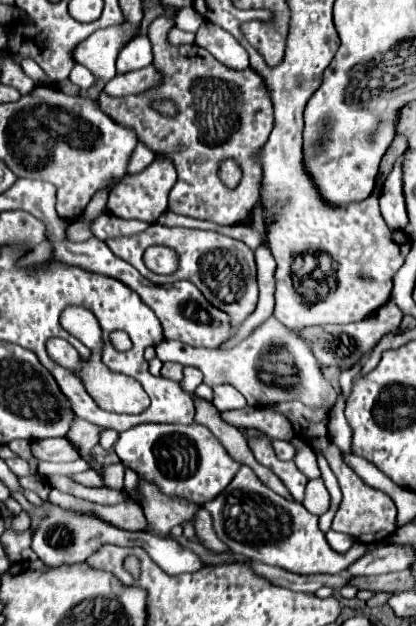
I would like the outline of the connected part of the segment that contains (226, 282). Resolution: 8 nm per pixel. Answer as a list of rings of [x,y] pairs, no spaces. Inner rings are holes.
[[[158,222],[150,224],[144,232],[134,236],[120,236],[120,238],[108,238],[108,248],[128,264],[132,264],[144,278],[148,278],[152,284],[172,284],[178,280],[190,280],[198,286],[198,290],[214,304],[216,308],[224,310],[234,326],[240,326],[256,308],[258,302],[258,284],[256,284],[256,262],[254,262],[254,250],[250,250],[244,242],[224,236],[220,232],[206,232],[206,230],[190,230],[190,228],[170,228],[162,226]],[[166,244],[174,248],[180,254],[180,268],[172,276],[160,276],[150,272],[144,262],[142,254],[148,246]]]

